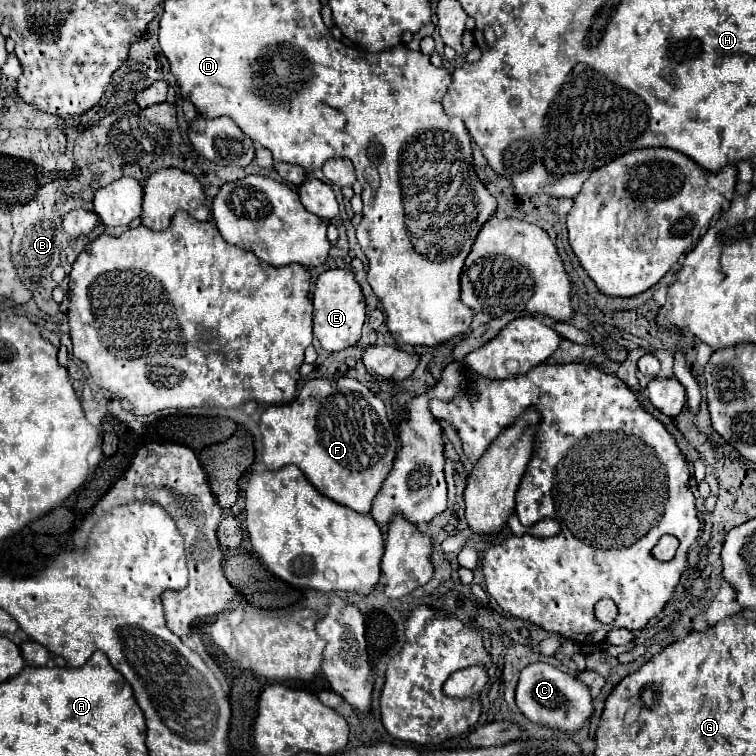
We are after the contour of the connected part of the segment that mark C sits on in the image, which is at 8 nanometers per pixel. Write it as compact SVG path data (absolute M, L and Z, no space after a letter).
M544 662L530 664L520 672L520 682L516 688L516 704L518 710L530 722L544 728L554 728L564 734L576 734L594 714L594 700L590 696L590 688L578 678Z

